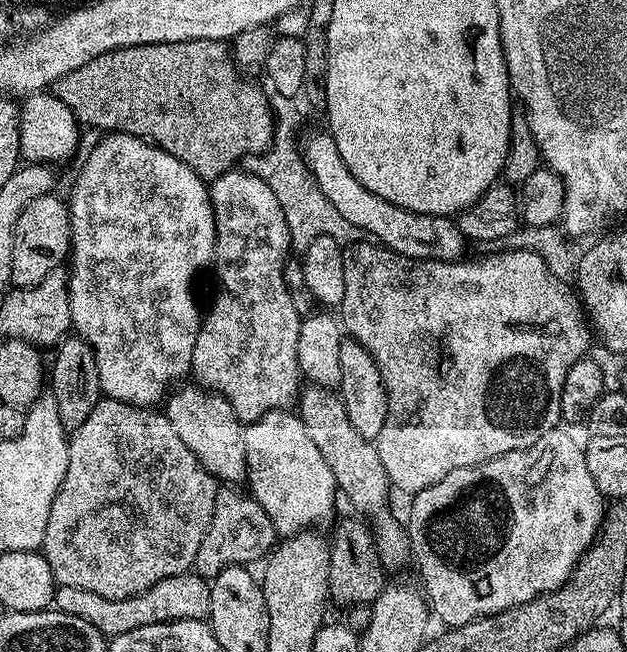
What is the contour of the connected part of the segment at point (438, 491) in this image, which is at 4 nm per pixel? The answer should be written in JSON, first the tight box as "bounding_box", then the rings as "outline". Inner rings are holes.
{"bounding_box":[406,426,606,628],"outline":[[[558,426],[550,430],[534,446],[514,450],[510,454],[502,454],[498,458],[490,458],[481,464],[466,466],[462,470],[454,470],[451,474],[446,474],[442,482],[434,482],[426,490],[415,493],[411,497],[412,509],[408,512],[408,522],[406,520],[406,531],[408,543],[411,545],[411,555],[416,558],[416,564],[420,567],[420,580],[422,591],[430,605],[430,612],[433,617],[436,616],[448,628],[457,628],[466,622],[474,622],[483,616],[498,614],[507,608],[513,608],[519,604],[530,602],[539,596],[550,594],[558,590],[572,576],[577,564],[596,542],[596,537],[600,535],[600,523],[604,520],[606,511],[606,498],[594,486],[594,478],[590,478],[590,466],[586,466],[584,457],[584,448],[568,432],[563,432],[563,427]]]}

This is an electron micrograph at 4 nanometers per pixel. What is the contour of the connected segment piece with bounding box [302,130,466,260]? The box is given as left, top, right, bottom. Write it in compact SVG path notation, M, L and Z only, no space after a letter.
M331 131L316 132L313 136L303 137L302 159L312 181L322 190L326 198L330 198L330 206L342 214L349 222L354 222L362 230L370 230L374 238L391 252L402 254L415 260L458 260L465 255L466 241L459 227L449 217L440 213L422 214L414 210L406 210L386 202L386 198L378 198L342 162L342 154L338 154L338 146L334 142Z

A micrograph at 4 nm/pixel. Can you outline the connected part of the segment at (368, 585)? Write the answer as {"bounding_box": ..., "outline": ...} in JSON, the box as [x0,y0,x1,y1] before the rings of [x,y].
{"bounding_box":[328,518,386,605],"outline":[[[364,518],[355,519],[342,521],[337,526],[336,533],[330,536],[328,595],[333,605],[371,605],[372,601],[378,598],[378,594],[384,592],[386,569],[379,560],[369,521]]]}

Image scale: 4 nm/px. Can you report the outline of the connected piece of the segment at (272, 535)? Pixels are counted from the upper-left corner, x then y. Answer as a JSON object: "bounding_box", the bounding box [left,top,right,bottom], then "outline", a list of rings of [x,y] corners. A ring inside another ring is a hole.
{"bounding_box":[194,487,278,578],"outline":[[[221,487],[216,499],[214,518],[210,522],[210,530],[206,530],[206,538],[198,550],[194,565],[195,571],[205,578],[215,578],[227,568],[251,565],[251,560],[263,561],[277,543],[278,533],[266,510],[262,510],[251,495],[239,496],[236,492],[239,491],[235,487]]]}

